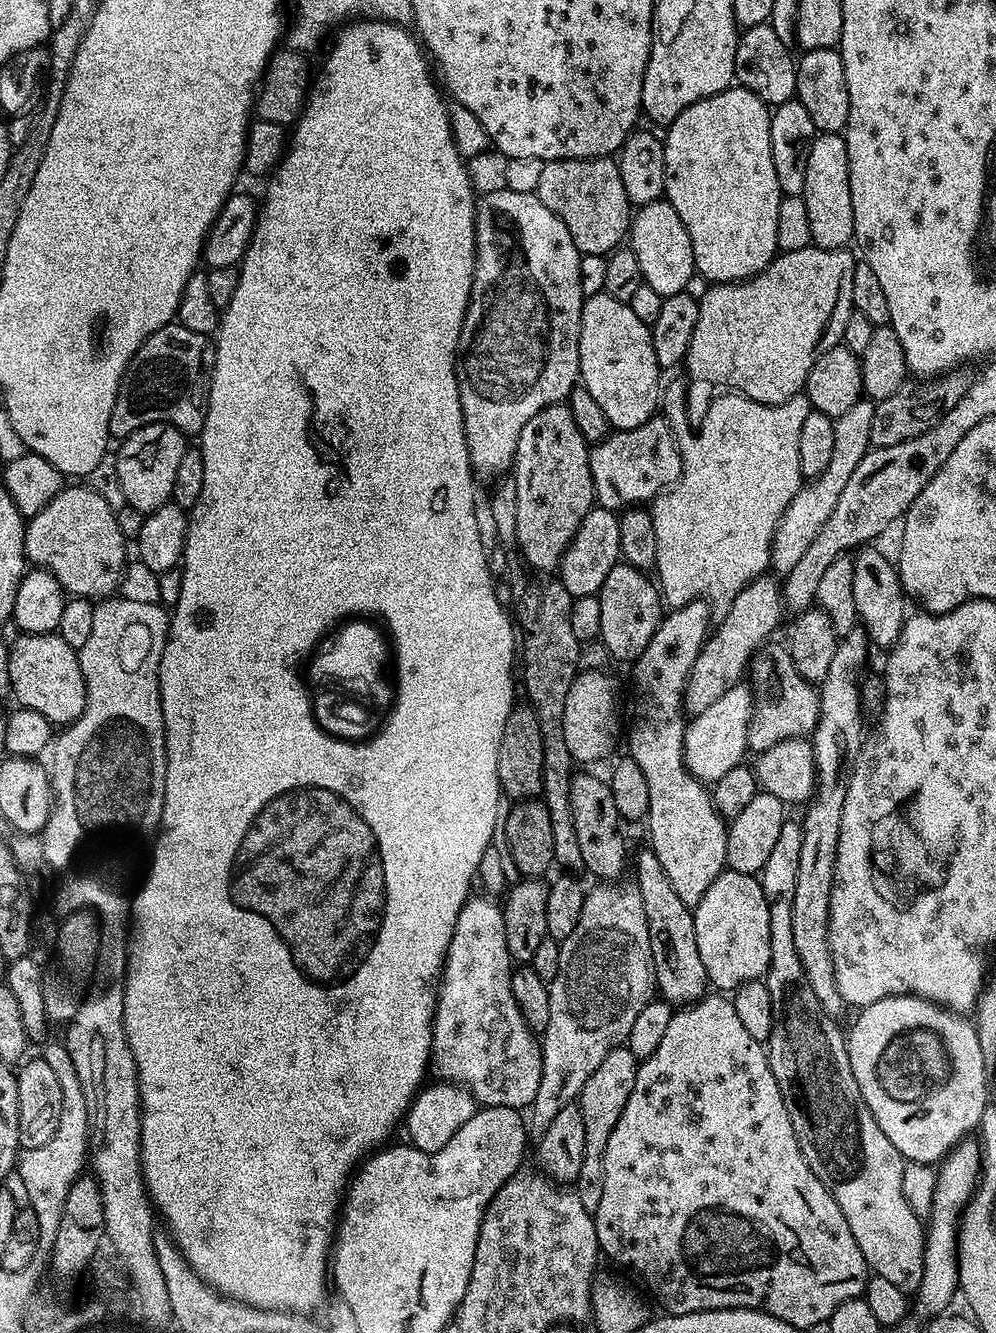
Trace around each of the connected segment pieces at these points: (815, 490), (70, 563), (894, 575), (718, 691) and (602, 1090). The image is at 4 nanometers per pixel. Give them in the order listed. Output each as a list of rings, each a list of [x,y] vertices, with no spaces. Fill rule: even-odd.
[[[861,400],[846,410],[845,414],[835,417],[833,455],[830,457],[828,467],[823,471],[822,476],[815,477],[801,485],[794,498],[788,503],[775,530],[770,566],[774,572],[776,570],[779,573],[777,575],[785,576],[790,570],[794,570],[796,563],[803,554],[806,554],[807,547],[817,538],[823,523],[837,506],[838,497],[850,480],[850,475],[854,474],[855,467],[870,451],[870,429],[874,410],[875,405],[871,401]]]
[[[82,484],[66,486],[50,505],[29,517],[24,530],[24,555],[27,561],[54,574],[59,584],[72,596],[109,597],[113,593],[111,591],[119,587],[126,567],[124,544],[126,537],[118,528],[115,509],[108,506],[106,500],[96,491]]]
[[[864,546],[854,556],[854,602],[856,615],[868,633],[869,641],[883,650],[891,649],[898,642],[900,631],[906,619],[904,588],[900,585],[900,574],[895,563],[892,564],[879,552],[876,546]]]
[[[765,574],[751,580],[734,602],[723,613],[720,625],[715,625],[714,631],[704,641],[704,648],[694,662],[684,687],[684,711],[689,717],[702,714],[726,694],[735,684],[745,679],[752,663],[752,657],[769,643],[772,631],[780,624],[780,619],[786,616],[782,588],[779,583],[771,580],[771,575]]]
[[[626,1046],[610,1050],[610,1054],[602,1058],[602,1066],[598,1066],[598,1070],[594,1070],[590,1078],[586,1078],[586,1086],[582,1086],[578,1097],[582,1126],[586,1126],[586,1146],[582,1154],[580,1173],[574,1182],[574,1191],[582,1206],[586,1206],[586,1210],[593,1214],[598,1210],[598,1202],[602,1202],[606,1142],[614,1126],[618,1126],[618,1118],[622,1118],[622,1110],[626,1110],[626,1098],[630,1098],[634,1090],[637,1067],[637,1056]]]

